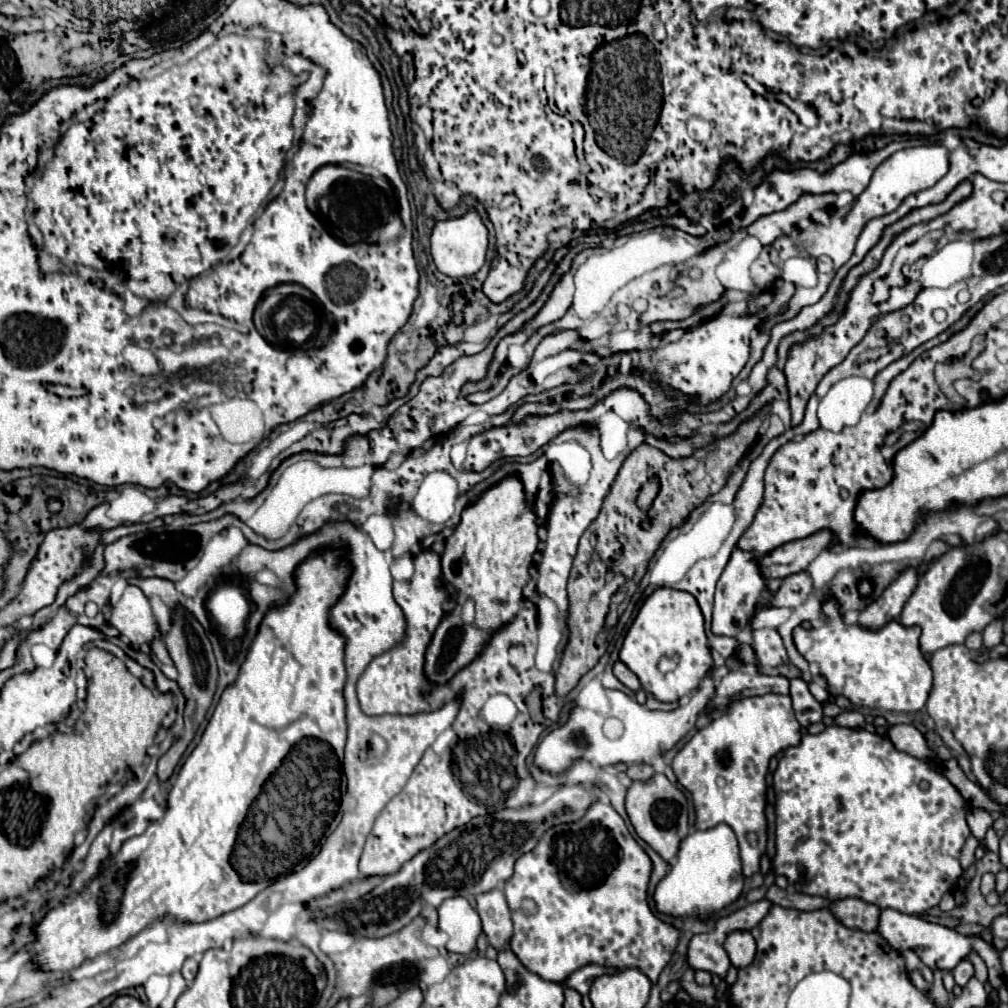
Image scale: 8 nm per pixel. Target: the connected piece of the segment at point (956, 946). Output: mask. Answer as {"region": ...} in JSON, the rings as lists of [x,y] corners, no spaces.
{"region":[[[881,908],[881,914],[879,914],[879,922],[877,922],[877,932],[895,948],[895,950],[913,950],[923,964],[927,964],[931,970],[953,970],[961,960],[963,956],[967,956],[973,950],[979,952],[979,956],[985,960],[987,968],[989,968],[989,982],[994,989],[999,989],[1004,984],[1004,979],[1001,979],[1001,960],[999,960],[999,954],[997,950],[981,940],[981,938],[971,938],[971,936],[963,936],[951,928],[945,928],[945,926],[939,926],[939,924],[933,924],[933,922],[927,922],[927,920],[921,920],[917,916],[909,916],[909,914],[903,914],[903,912],[897,912],[897,910],[891,910],[891,908]]]}

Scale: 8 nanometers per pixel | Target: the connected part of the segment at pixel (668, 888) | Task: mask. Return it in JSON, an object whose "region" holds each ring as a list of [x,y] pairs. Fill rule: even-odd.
{"region":[[[719,824],[709,830],[695,830],[683,840],[675,866],[659,882],[655,890],[655,904],[661,912],[673,916],[693,916],[703,912],[715,912],[737,900],[744,885],[741,872],[737,836],[727,824]]]}

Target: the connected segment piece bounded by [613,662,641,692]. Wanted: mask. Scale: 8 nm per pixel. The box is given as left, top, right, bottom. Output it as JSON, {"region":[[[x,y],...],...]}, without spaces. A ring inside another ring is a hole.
{"region":[[[615,662],[615,666],[613,666],[613,674],[617,676],[617,680],[621,682],[621,684],[625,684],[627,688],[631,688],[633,692],[637,692],[639,688],[641,688],[641,684],[639,684],[639,678],[623,664],[623,662]]]}

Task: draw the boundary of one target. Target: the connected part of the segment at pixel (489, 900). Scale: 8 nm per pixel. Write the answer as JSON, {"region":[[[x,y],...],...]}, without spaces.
{"region":[[[499,888],[477,894],[477,912],[483,922],[483,932],[487,940],[497,950],[507,950],[507,940],[511,940],[511,914],[507,900]]]}

